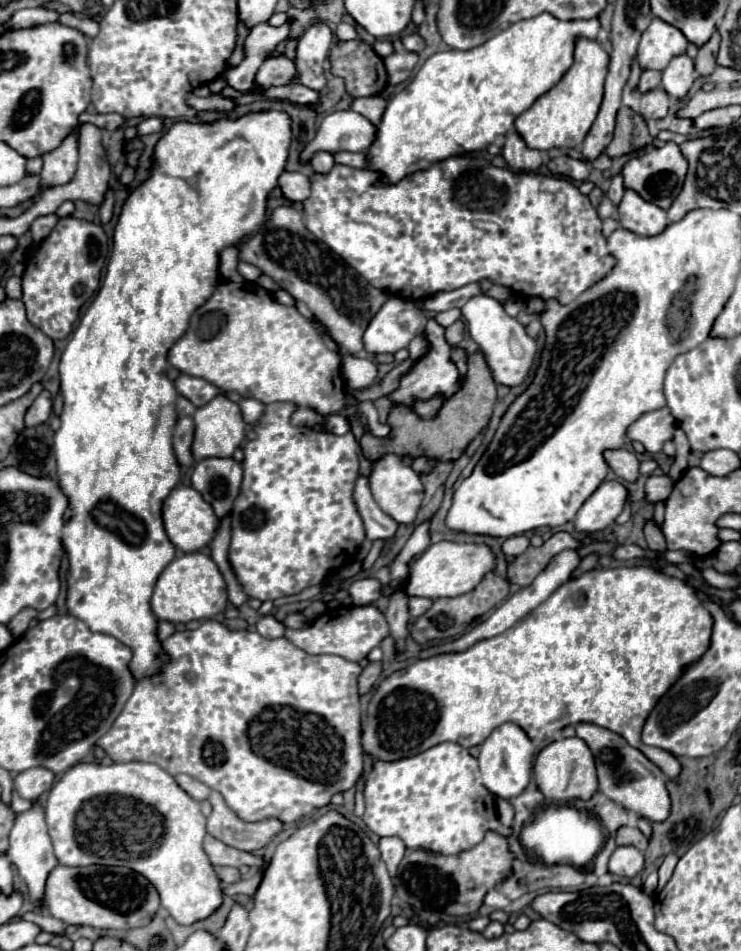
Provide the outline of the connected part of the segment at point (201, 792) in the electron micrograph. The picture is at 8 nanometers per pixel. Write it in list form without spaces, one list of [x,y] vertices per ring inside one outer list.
[[[176,775],[174,779],[176,779],[176,783],[178,783],[190,797],[194,797],[194,799],[198,799],[198,801],[206,799],[206,797],[210,795],[210,791],[212,791],[210,787],[206,787],[204,783],[192,779],[190,775]]]

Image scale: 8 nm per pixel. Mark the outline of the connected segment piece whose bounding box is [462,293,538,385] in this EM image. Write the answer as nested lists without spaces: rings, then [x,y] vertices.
[[[484,293],[472,297],[462,307],[462,317],[468,323],[472,339],[482,347],[496,383],[520,385],[528,377],[528,371],[530,371],[532,361],[534,361],[534,355],[538,351],[536,341],[526,333],[524,325],[520,325],[514,317],[510,317],[504,311],[500,301],[496,301],[494,297],[488,297]]]

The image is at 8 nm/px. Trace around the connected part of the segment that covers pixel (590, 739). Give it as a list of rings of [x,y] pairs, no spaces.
[[[578,723],[576,735],[584,739],[592,751],[596,759],[596,769],[598,769],[600,791],[608,799],[612,799],[626,811],[634,811],[636,815],[648,821],[662,823],[668,819],[668,813],[672,811],[672,801],[666,789],[666,777],[652,761],[648,761],[648,757],[640,749],[628,745],[624,737],[620,737],[618,733],[598,727],[594,723]]]

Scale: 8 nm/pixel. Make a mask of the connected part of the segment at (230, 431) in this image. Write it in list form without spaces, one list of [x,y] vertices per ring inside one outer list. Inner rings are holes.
[[[216,395],[208,405],[198,407],[196,413],[192,415],[194,425],[196,425],[196,433],[194,433],[194,445],[192,445],[192,453],[196,457],[196,461],[206,459],[206,457],[232,457],[234,449],[242,443],[244,439],[244,429],[246,423],[242,419],[240,407],[238,403],[230,401],[226,395]]]

